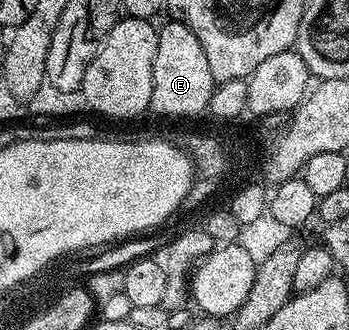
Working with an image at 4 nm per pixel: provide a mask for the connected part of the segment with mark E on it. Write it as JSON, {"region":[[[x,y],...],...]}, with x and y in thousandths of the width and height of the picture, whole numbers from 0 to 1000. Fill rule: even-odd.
{"region":[[[487,61],[453,82],[450,182],[438,182],[438,291],[430,342],[470,345],[479,358],[559,358],[596,342],[593,318],[619,267],[610,218],[599,218],[599,182],[576,121],[521,61]]]}

